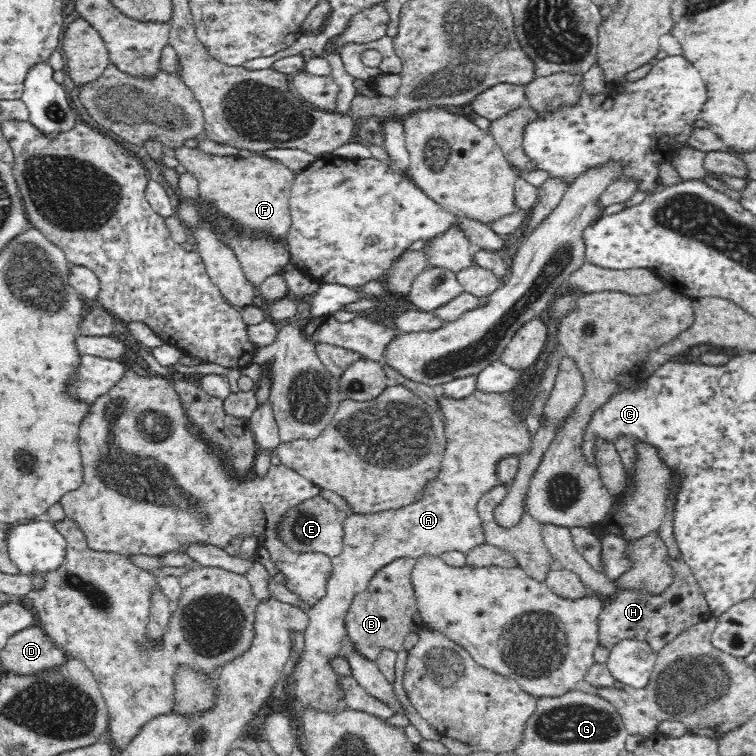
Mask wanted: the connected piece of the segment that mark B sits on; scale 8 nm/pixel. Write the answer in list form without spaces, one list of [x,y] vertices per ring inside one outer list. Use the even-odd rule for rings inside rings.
[[[396,558],[390,564],[380,568],[368,588],[354,596],[344,618],[346,636],[356,647],[360,655],[375,661],[380,651],[403,649],[403,642],[410,632],[418,632],[423,627],[422,618],[416,607],[414,587],[410,580],[416,564],[415,558]]]

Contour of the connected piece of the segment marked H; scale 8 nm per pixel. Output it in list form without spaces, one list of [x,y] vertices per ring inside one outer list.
[[[682,556],[668,557],[667,563],[674,578],[670,586],[661,593],[652,595],[648,591],[644,593],[636,589],[618,589],[615,599],[605,603],[598,616],[598,644],[610,650],[621,640],[636,639],[646,641],[657,652],[680,632],[712,617],[704,591]]]

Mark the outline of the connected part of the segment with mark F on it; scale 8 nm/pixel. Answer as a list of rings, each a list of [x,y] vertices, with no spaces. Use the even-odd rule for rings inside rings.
[[[185,146],[168,150],[186,167],[198,181],[200,197],[214,208],[218,214],[226,217],[240,230],[248,233],[268,235],[285,243],[291,225],[290,198],[296,173],[285,164],[264,157],[261,153],[247,158],[240,156],[218,156],[204,153],[197,148]]]

